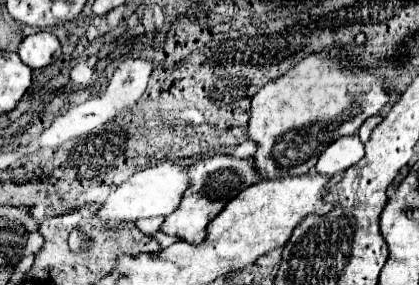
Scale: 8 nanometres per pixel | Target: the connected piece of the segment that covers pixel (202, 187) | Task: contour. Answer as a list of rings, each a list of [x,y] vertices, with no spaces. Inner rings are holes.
[[[216,154],[212,158],[198,160],[188,168],[188,176],[192,176],[192,184],[184,192],[178,210],[166,216],[162,232],[170,236],[180,236],[184,242],[190,244],[198,244],[202,242],[202,238],[206,238],[206,226],[210,224],[210,218],[214,218],[214,214],[218,214],[218,210],[222,210],[222,206],[226,206],[226,202],[234,198],[234,194],[240,194],[240,186],[244,190],[246,186],[262,180],[258,178],[258,170],[254,170],[254,162],[232,158],[228,154]]]

